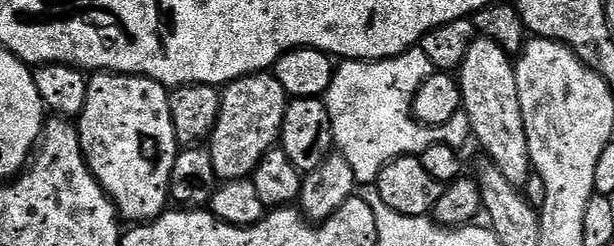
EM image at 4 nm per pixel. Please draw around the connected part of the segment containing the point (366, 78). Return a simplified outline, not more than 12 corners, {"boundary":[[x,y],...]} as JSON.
{"boundary":[[421,47],[343,60],[324,100],[359,186],[397,157],[471,140],[468,115],[424,125]]}

